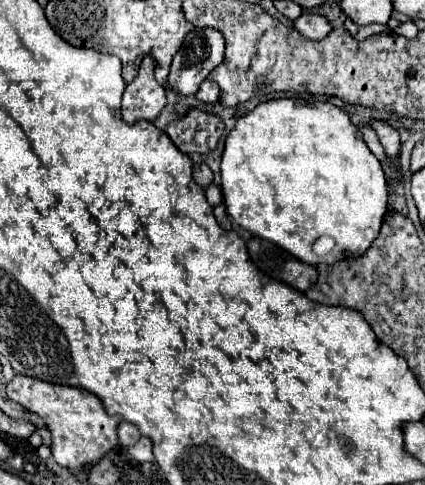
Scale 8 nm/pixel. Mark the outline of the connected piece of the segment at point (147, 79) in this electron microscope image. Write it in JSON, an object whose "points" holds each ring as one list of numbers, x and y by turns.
{"points":[[143,57,137,77,125,87,121,115,125,123,137,123,141,119,153,121,165,107,165,89,153,77,155,61]]}

